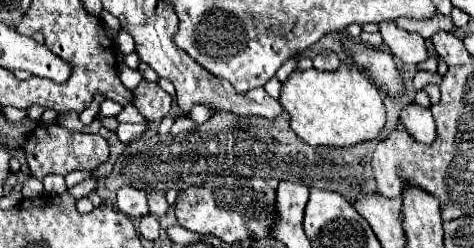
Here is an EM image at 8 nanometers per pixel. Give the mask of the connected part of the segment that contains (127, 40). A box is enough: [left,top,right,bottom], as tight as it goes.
[115,30,135,56]

